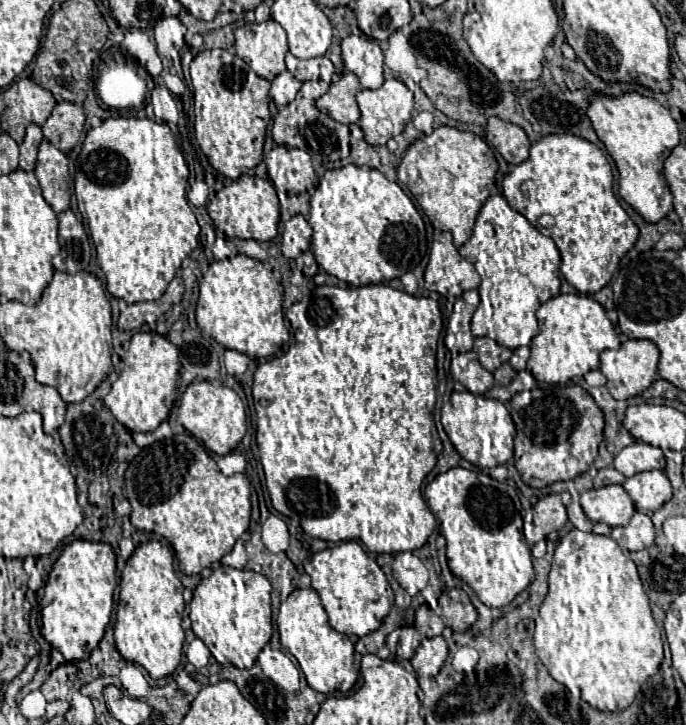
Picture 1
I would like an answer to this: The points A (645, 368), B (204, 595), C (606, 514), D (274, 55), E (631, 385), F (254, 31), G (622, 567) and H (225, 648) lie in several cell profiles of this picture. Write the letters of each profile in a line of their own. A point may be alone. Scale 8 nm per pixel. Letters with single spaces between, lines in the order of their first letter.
A E
B H
C
D F
G

